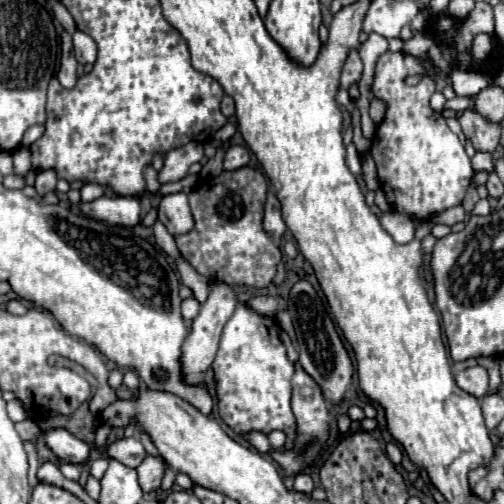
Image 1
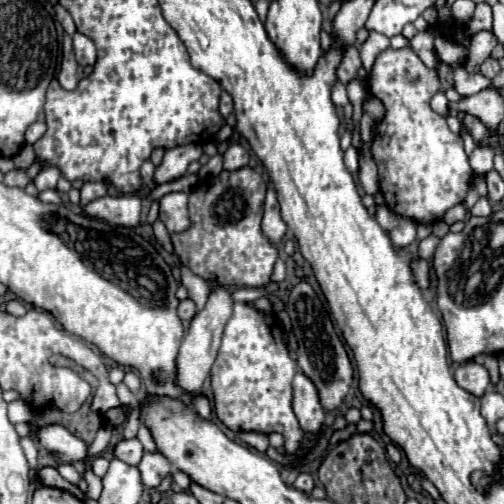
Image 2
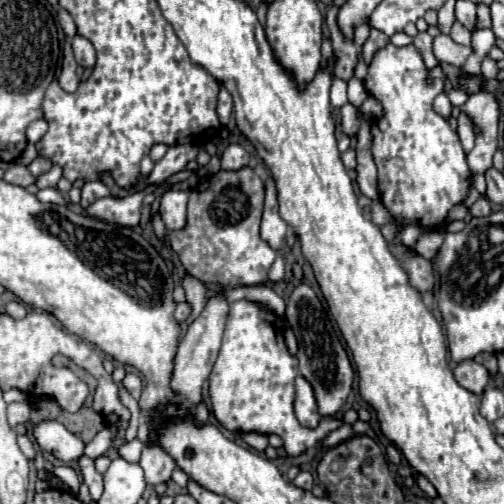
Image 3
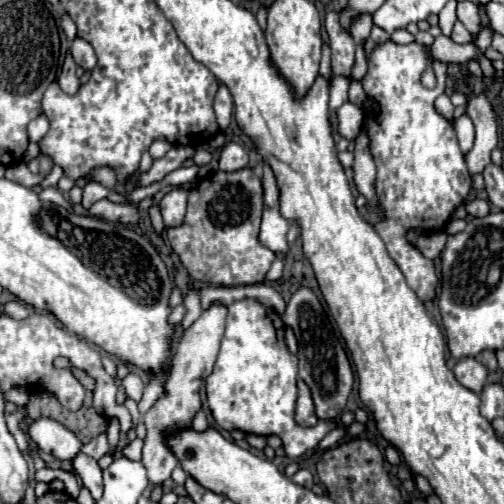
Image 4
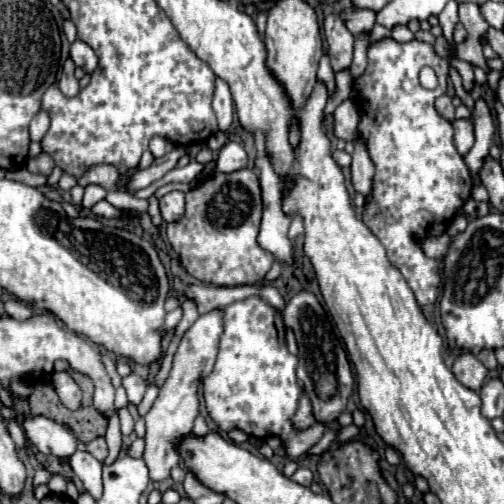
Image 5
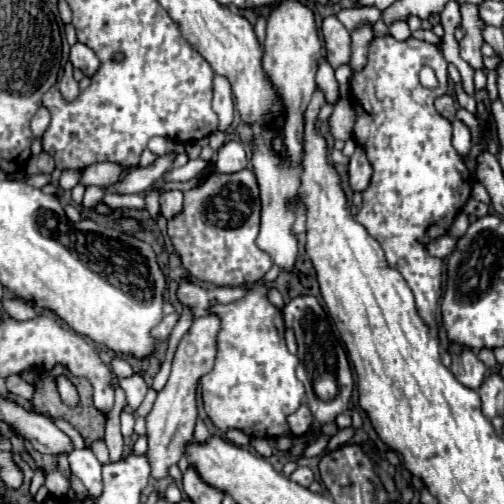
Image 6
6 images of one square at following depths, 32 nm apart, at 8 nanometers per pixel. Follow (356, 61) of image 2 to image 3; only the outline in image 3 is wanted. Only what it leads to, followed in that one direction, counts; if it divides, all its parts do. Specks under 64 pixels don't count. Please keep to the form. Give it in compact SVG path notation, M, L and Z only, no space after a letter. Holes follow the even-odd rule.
M332 6L328 10L328 16L326 16L326 22L330 28L330 40L332 40L332 48L334 48L334 56L336 56L334 76L348 82L354 76L354 68L356 68L356 60L358 60L358 48L352 40L346 40L342 36L342 32L338 30L336 14L338 14L338 6Z

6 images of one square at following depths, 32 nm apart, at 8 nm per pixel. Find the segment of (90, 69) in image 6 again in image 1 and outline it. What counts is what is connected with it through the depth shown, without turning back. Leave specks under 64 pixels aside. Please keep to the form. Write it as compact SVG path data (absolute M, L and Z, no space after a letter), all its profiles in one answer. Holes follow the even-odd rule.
M76 30L72 35L73 52L80 64L94 64L96 60L96 42L86 34Z

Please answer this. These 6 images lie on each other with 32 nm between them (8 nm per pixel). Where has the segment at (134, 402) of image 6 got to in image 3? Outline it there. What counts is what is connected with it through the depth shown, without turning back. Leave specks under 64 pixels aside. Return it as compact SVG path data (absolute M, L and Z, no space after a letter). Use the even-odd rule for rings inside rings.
M128 372L128 374L126 374L126 378L124 378L124 386L128 388L128 392L130 392L134 398L138 398L138 396L140 396L140 392L142 392L142 380L140 380L140 376L138 376L138 374Z

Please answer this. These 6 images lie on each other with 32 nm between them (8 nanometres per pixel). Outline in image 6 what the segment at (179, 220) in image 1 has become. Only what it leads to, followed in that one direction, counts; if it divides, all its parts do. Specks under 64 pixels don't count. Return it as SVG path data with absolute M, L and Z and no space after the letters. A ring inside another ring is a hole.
M170 190L166 194L160 196L160 214L166 218L166 220L172 220L172 216L180 214L180 208L182 208L182 192L180 190Z

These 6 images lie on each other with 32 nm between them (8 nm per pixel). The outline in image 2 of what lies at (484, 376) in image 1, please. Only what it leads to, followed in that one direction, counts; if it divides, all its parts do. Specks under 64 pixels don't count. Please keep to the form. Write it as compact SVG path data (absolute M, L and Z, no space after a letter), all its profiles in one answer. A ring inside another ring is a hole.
M464 362L456 372L456 382L460 388L464 388L466 392L474 394L474 396L484 396L484 392L488 390L488 384L490 384L490 378L488 378L488 370L480 364L470 364L470 362Z

